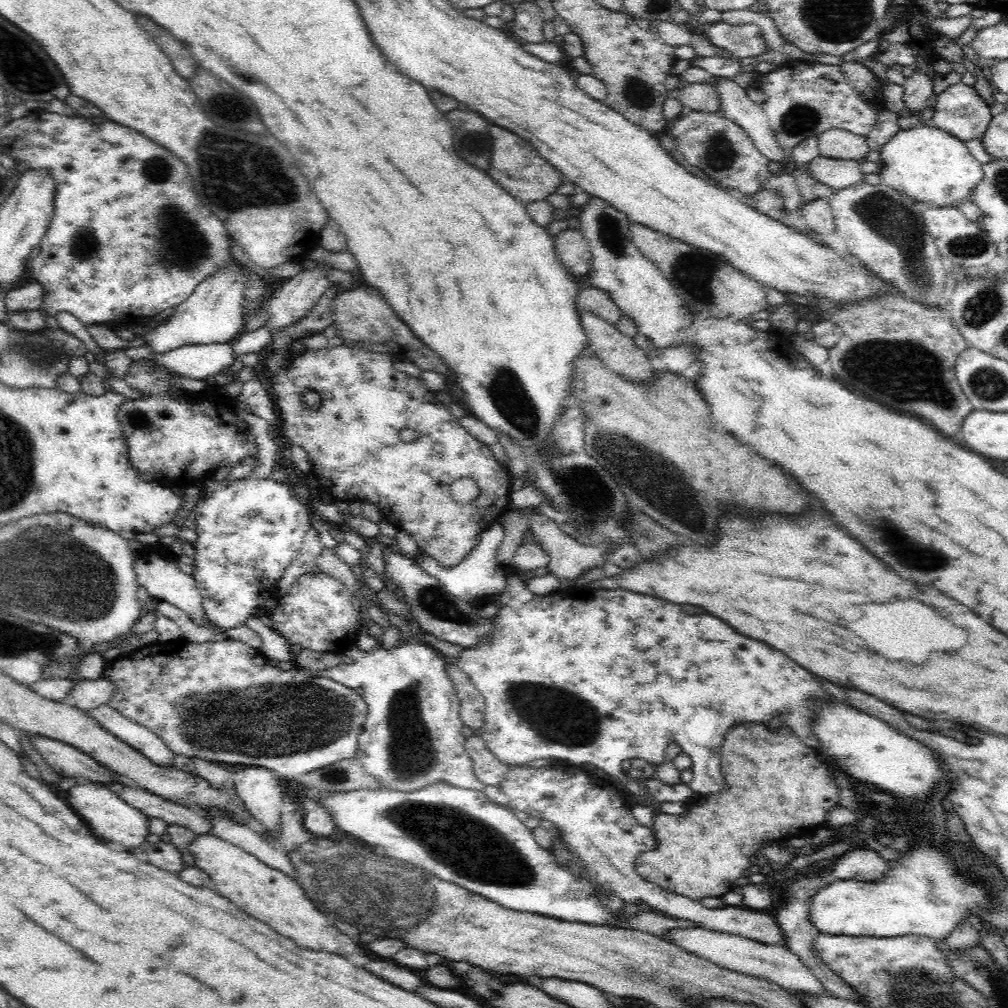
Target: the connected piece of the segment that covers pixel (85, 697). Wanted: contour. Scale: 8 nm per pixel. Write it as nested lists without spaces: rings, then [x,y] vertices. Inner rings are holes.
[[[107,678],[78,681],[69,692],[69,703],[81,711],[88,712],[104,704],[115,693],[115,684]]]

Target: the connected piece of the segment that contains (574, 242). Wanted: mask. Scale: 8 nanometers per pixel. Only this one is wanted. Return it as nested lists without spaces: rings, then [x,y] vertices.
[[[566,229],[553,236],[555,251],[573,276],[590,272],[592,268],[592,251],[588,241],[578,229]]]

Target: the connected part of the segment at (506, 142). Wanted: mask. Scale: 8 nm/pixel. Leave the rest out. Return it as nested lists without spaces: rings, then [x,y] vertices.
[[[490,124],[489,133],[492,134],[492,158],[488,174],[514,198],[526,203],[539,201],[565,183],[563,174],[542,158],[526,139],[494,124]]]

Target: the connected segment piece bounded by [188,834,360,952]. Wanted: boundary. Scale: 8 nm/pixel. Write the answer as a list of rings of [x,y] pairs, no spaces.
[[[215,835],[197,836],[188,848],[196,861],[195,867],[210,875],[212,888],[218,894],[232,900],[242,912],[266,922],[278,934],[288,936],[298,946],[324,952],[348,952],[354,946],[360,950],[360,944],[354,944],[346,934],[340,934],[338,928],[314,908],[296,879],[270,868],[252,853]]]

